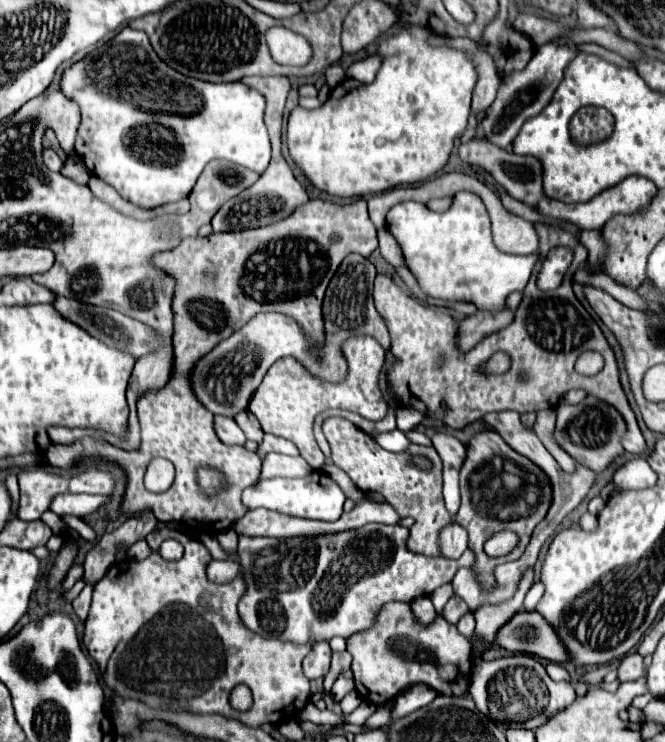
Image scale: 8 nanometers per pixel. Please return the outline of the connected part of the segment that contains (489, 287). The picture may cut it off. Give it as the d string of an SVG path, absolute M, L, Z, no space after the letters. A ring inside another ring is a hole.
M467 190L457 192L451 206L443 214L429 210L421 202L395 204L387 214L389 232L391 226L411 272L429 296L467 300L483 310L501 310L511 292L527 286L539 260L539 254L513 256L497 250L491 240L485 204L477 194Z

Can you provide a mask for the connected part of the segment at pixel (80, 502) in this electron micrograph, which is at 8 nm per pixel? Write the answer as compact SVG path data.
M61 494L59 498L53 500L51 510L59 516L71 514L77 518L85 518L93 512L97 512L101 506L111 502L111 496L91 496L91 494Z

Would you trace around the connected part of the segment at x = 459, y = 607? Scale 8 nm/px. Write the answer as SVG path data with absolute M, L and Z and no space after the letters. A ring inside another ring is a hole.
M451 596L448 601L448 611L442 615L448 622L457 624L459 618L467 612L469 612L469 606L465 604L465 600L461 600L458 596Z

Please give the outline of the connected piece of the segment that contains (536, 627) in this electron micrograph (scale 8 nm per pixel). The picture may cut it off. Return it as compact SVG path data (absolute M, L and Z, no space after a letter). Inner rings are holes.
M521 608L507 624L499 628L495 634L495 644L507 652L533 654L557 664L573 662L555 628L551 628L551 624L547 624L537 610L527 612Z

